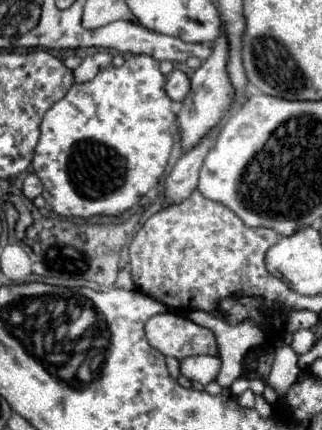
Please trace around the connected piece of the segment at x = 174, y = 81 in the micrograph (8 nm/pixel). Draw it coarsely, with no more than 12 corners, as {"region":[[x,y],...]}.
{"region":[[174,69],[166,75],[164,91],[182,101],[190,89],[186,73]]}

